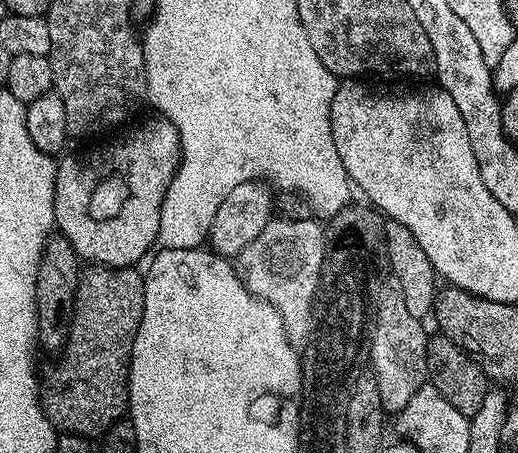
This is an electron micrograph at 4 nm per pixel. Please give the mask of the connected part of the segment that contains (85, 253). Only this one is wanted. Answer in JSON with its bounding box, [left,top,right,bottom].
[54,117,181,267]

